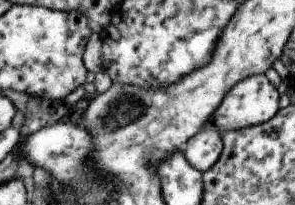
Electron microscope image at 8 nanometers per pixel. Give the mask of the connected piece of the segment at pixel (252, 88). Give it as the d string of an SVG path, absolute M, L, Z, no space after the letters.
M256 74L236 82L221 99L211 115L211 125L222 132L242 130L268 121L278 111L276 88L264 74Z

